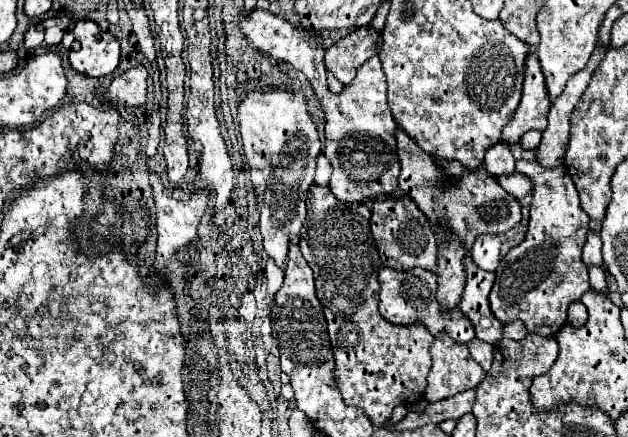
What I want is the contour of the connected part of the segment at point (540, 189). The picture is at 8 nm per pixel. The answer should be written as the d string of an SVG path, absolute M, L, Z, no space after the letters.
M517 161L515 171L535 183L531 219L525 239L509 249L495 271L497 279L489 295L491 311L503 325L523 321L529 333L553 337L567 323L567 307L589 289L587 267L581 261L589 215L581 209L579 193L565 167L545 169L537 161Z

